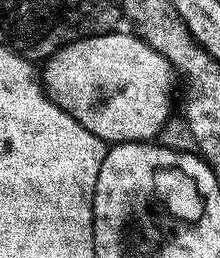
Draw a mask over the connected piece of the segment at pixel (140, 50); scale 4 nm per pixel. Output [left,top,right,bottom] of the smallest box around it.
[44,33,175,144]

